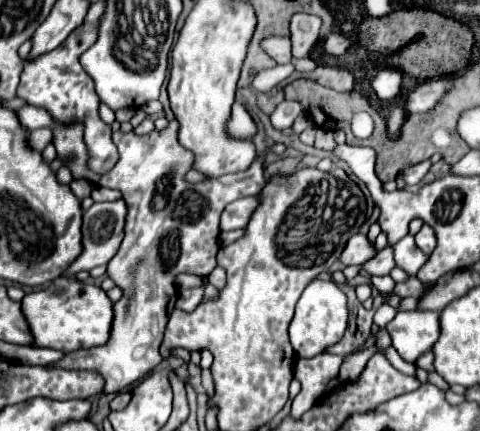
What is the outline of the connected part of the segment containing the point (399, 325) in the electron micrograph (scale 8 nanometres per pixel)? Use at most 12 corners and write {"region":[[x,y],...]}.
{"region":[[432,310],[398,312],[386,330],[406,362],[440,336]]}

